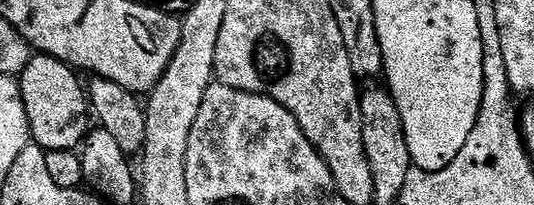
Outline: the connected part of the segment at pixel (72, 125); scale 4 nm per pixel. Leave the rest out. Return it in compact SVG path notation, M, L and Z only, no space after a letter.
M33 55L19 74L20 94L26 107L30 137L41 149L75 150L90 132L90 102L85 86L80 86L77 70L56 57Z

